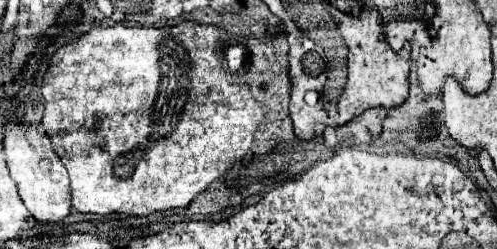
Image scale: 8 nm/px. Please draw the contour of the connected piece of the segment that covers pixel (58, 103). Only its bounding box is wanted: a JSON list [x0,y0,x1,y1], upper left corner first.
[43,21,265,217]

